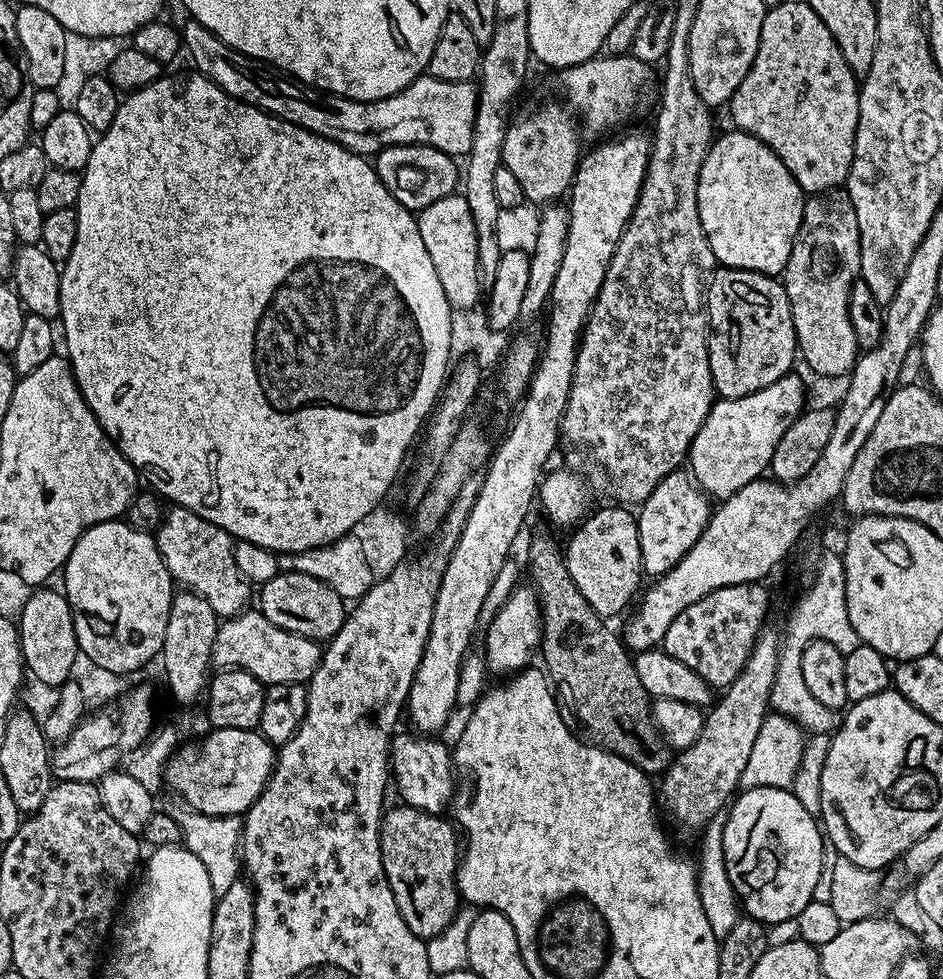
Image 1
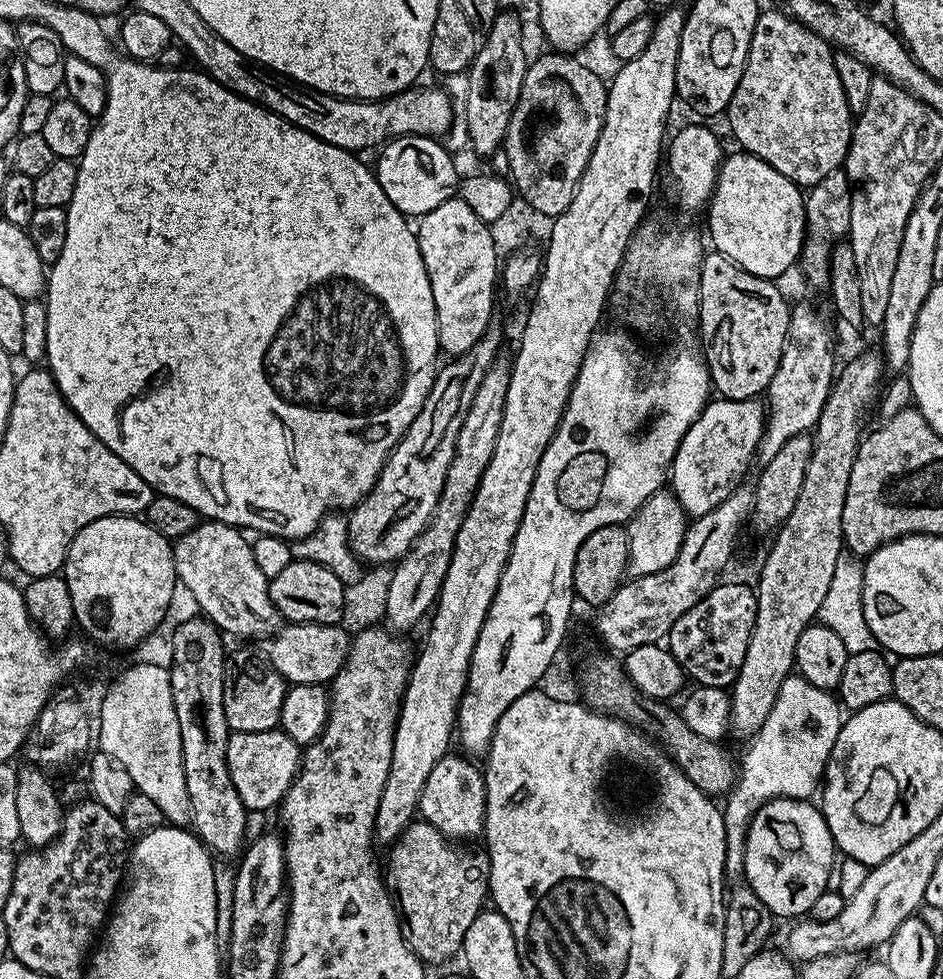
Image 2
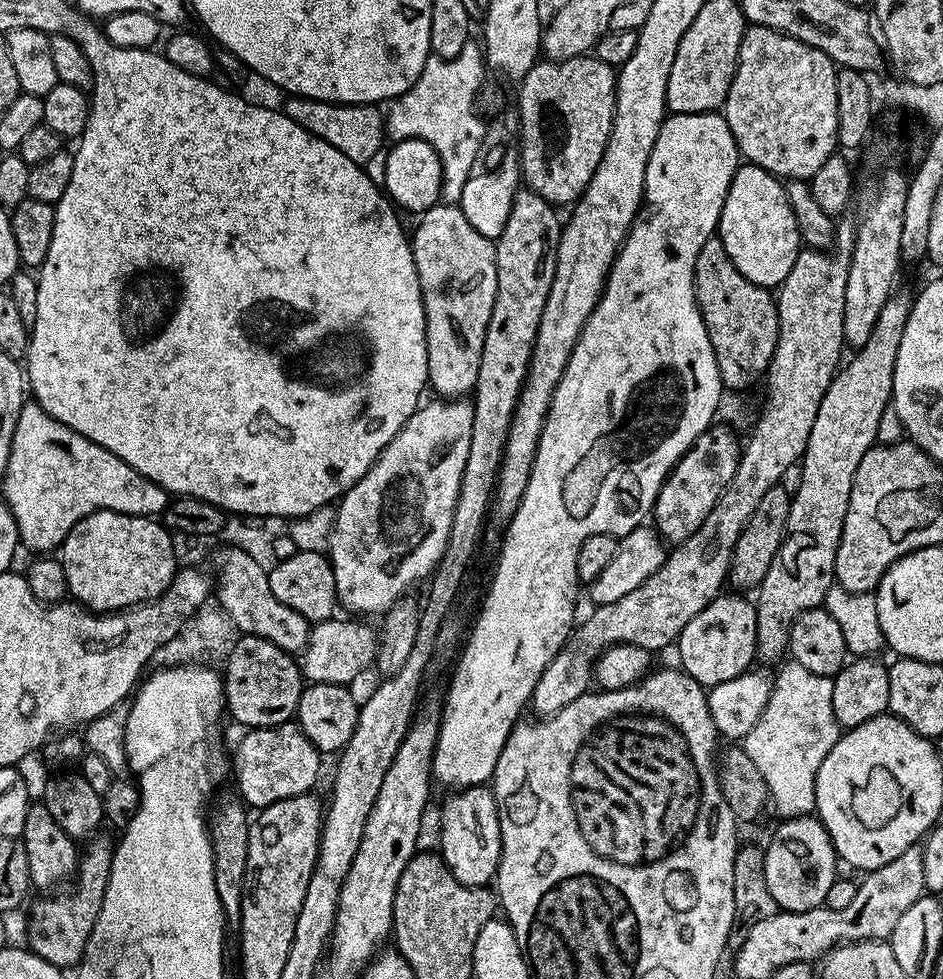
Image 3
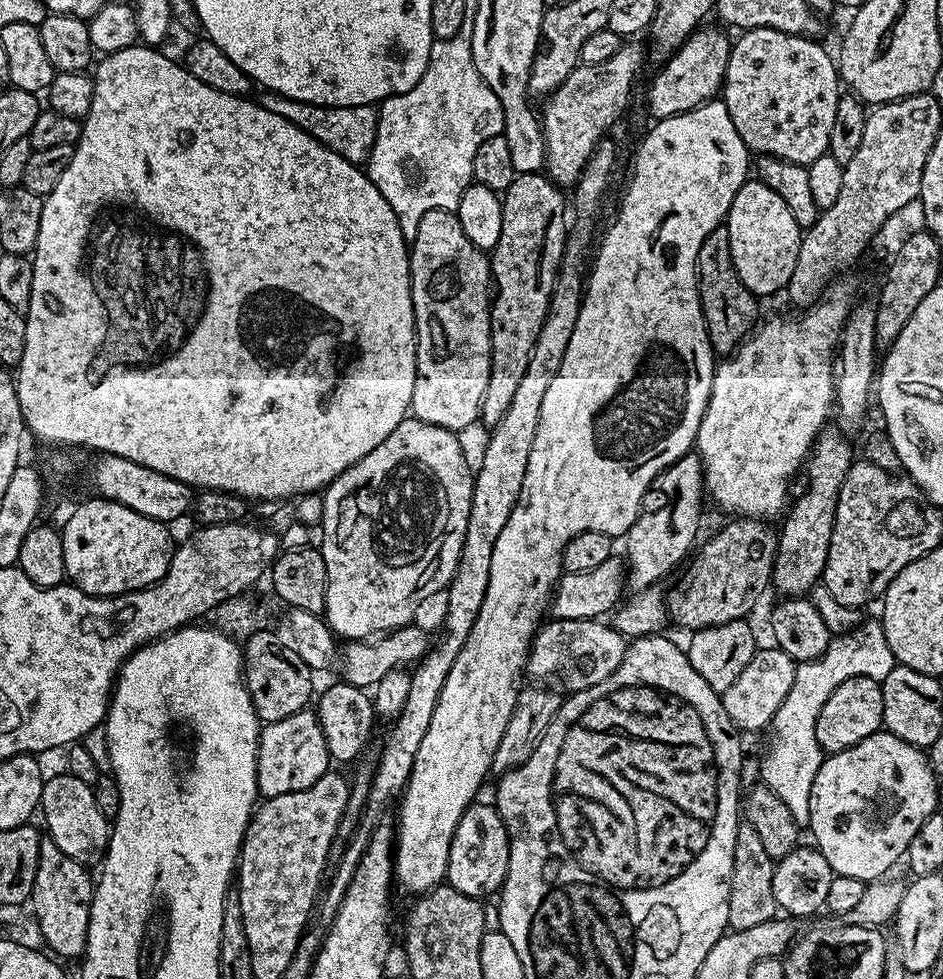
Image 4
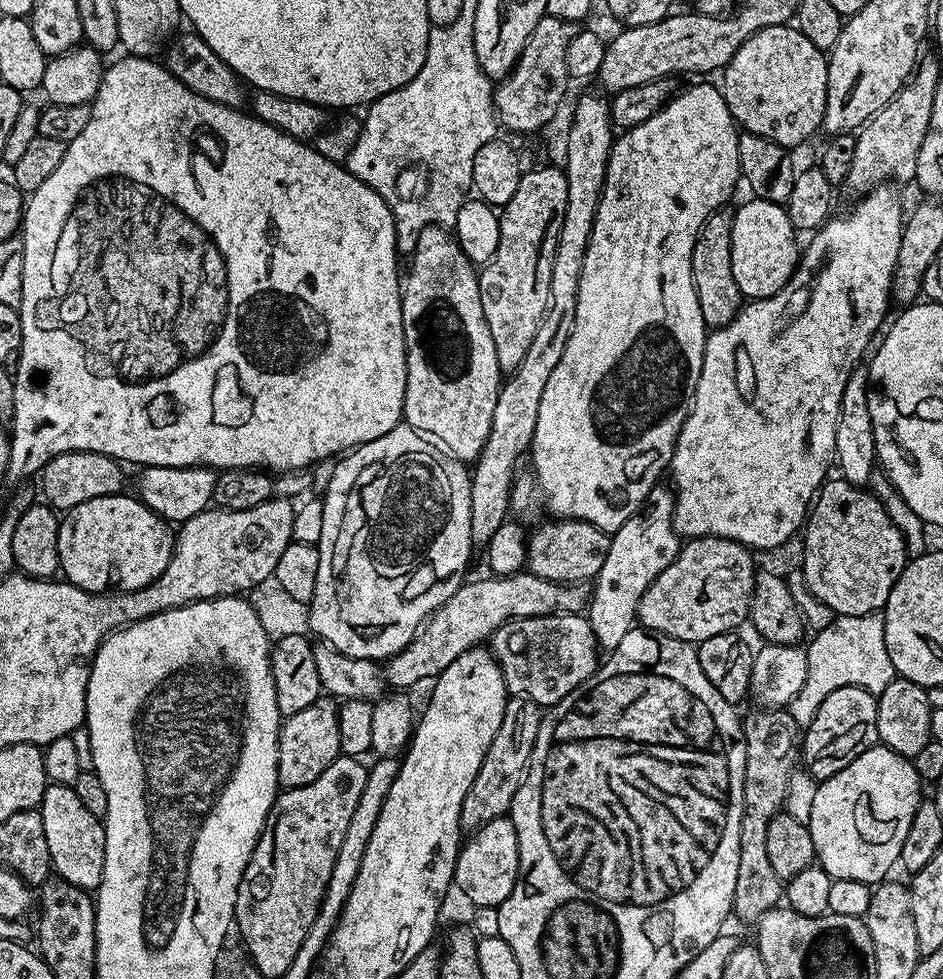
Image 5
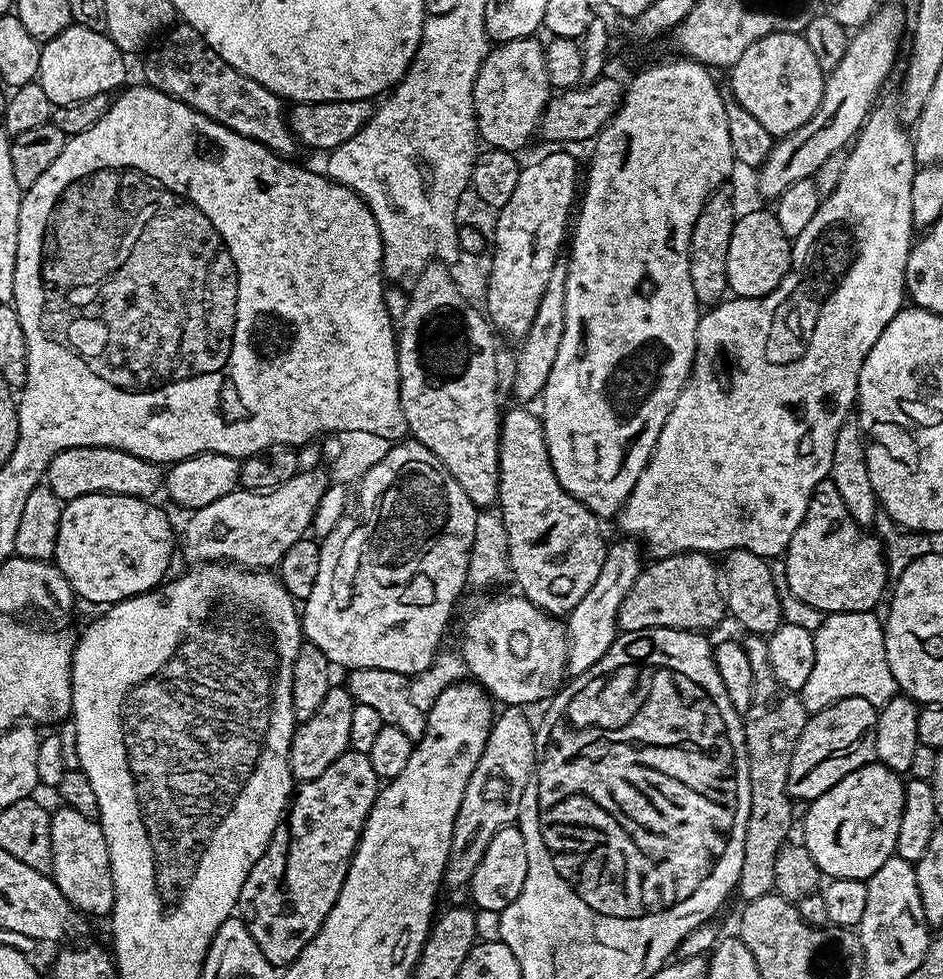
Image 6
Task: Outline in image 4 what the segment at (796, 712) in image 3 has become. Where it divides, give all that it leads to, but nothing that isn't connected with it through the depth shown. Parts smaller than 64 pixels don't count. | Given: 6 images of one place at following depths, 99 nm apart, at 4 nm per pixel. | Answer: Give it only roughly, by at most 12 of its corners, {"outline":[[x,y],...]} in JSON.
{"outline":[[883,623],[797,663],[770,725],[763,783],[801,826],[826,755],[822,706],[846,678],[897,665]]}

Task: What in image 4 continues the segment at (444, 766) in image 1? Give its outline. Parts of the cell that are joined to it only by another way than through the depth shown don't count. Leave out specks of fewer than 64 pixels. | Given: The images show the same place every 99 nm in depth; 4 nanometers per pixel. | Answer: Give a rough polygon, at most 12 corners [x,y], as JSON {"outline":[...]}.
{"outline":[[474,802],[454,830],[446,884],[495,897],[508,877],[508,828]]}

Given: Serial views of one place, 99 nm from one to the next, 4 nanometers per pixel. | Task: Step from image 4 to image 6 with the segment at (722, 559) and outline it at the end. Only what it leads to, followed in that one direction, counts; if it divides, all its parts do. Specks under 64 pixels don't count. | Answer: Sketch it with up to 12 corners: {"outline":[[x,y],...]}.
{"outline":[[706,552],[651,561],[618,606],[620,632],[703,633],[723,616]]}

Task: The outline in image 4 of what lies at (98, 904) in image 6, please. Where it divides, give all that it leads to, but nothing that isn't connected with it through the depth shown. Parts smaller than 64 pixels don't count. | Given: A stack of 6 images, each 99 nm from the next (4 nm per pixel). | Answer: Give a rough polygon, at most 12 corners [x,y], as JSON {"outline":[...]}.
{"outline":[[71,774],[42,786],[47,839],[74,862],[99,865],[110,822],[94,787]]}

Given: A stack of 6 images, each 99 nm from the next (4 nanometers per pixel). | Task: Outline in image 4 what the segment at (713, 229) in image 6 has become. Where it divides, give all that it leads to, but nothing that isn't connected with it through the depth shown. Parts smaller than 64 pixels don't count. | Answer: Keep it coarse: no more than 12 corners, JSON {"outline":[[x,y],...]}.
{"outline":[[727,227],[698,249],[696,289],[713,353],[757,327],[758,297],[734,270]]}

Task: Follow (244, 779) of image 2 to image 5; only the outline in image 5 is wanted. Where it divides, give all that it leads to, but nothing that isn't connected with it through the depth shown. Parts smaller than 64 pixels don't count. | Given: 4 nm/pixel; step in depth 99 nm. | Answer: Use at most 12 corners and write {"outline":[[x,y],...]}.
{"outline":[[321,694],[281,723],[280,788],[306,786],[341,755],[337,701]]}

